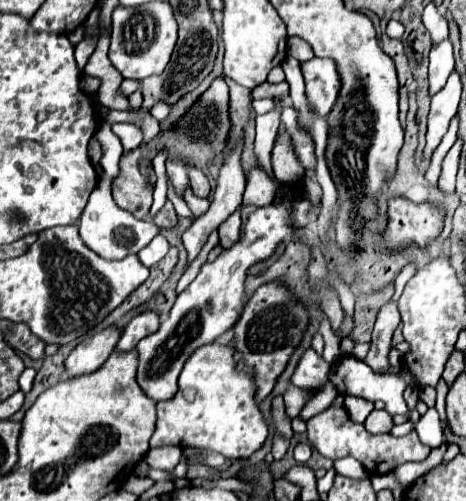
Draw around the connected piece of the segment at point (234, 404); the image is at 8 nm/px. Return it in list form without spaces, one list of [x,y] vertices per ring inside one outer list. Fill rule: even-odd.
[[[206,344],[186,360],[180,390],[174,402],[158,404],[156,430],[150,446],[178,446],[220,452],[224,458],[250,458],[268,438],[268,424],[256,402],[254,378],[236,368],[234,348],[228,344]]]

